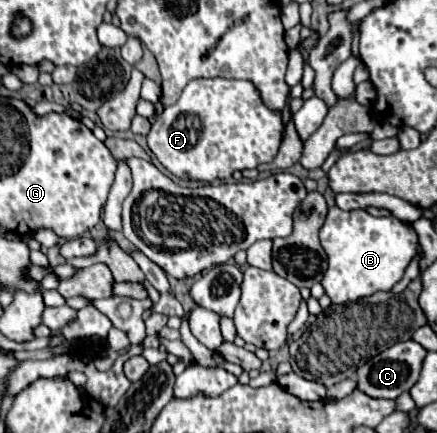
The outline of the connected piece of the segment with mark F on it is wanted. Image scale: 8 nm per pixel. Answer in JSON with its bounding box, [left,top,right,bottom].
[147,79,285,181]

